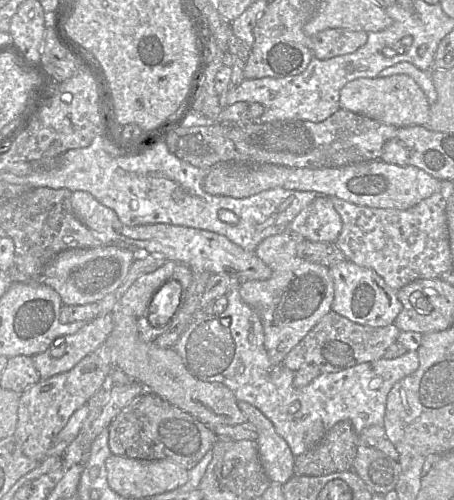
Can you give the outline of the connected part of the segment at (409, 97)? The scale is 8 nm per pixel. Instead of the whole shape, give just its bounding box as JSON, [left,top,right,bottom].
[340,75,430,127]

